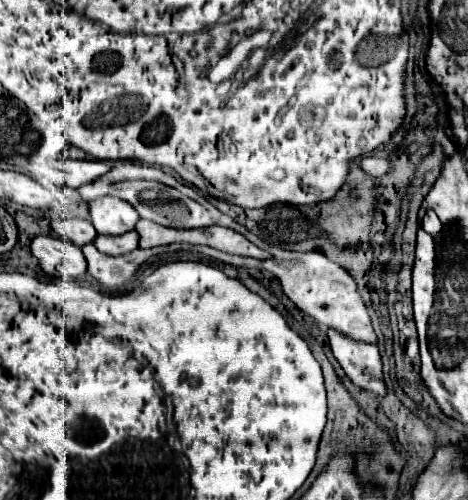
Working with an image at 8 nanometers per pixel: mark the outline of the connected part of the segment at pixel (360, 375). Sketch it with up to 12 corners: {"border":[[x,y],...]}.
{"border":[[326,335],[350,381],[384,397],[378,347]]}

